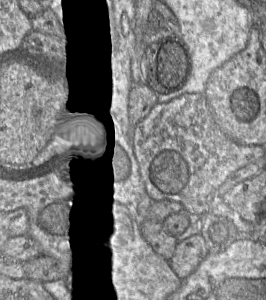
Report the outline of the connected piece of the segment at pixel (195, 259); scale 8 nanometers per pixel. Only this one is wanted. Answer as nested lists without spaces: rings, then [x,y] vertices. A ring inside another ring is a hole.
[[[196,234],[177,242],[169,263],[177,277],[184,280],[196,270],[208,254],[204,238]]]

